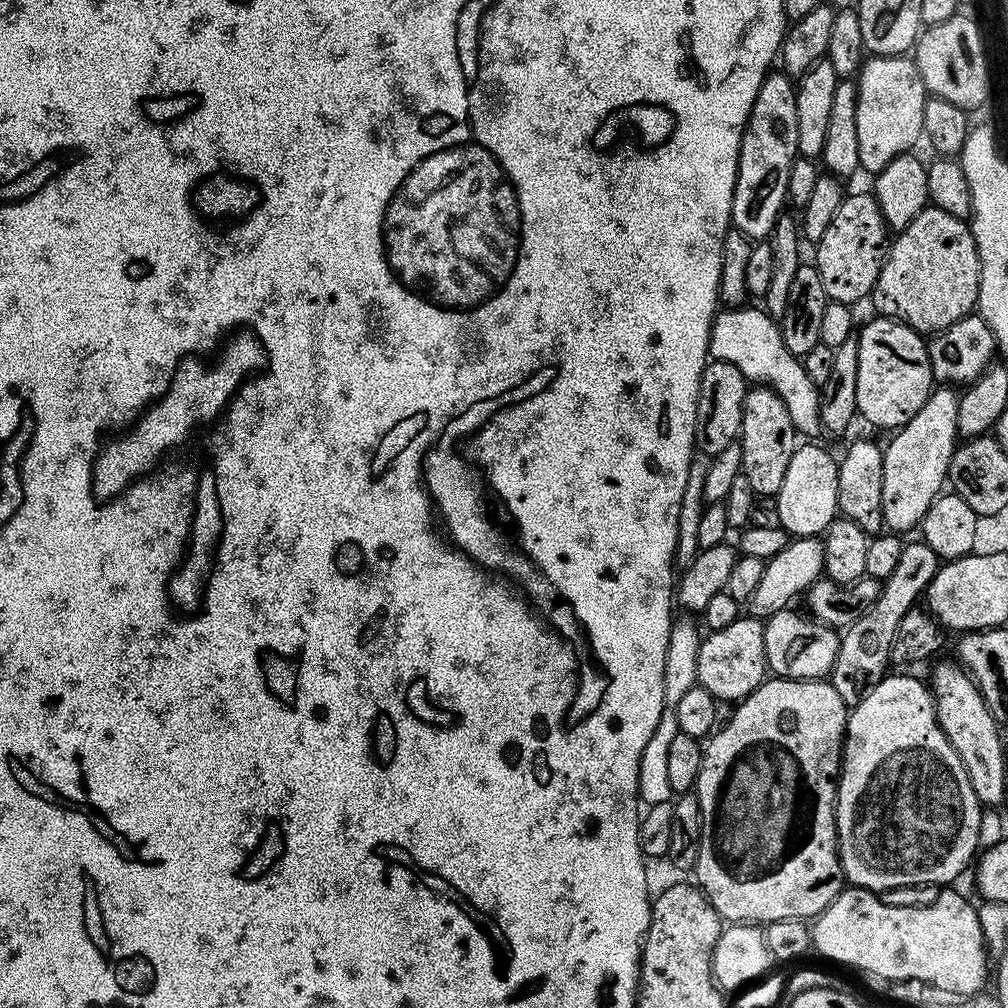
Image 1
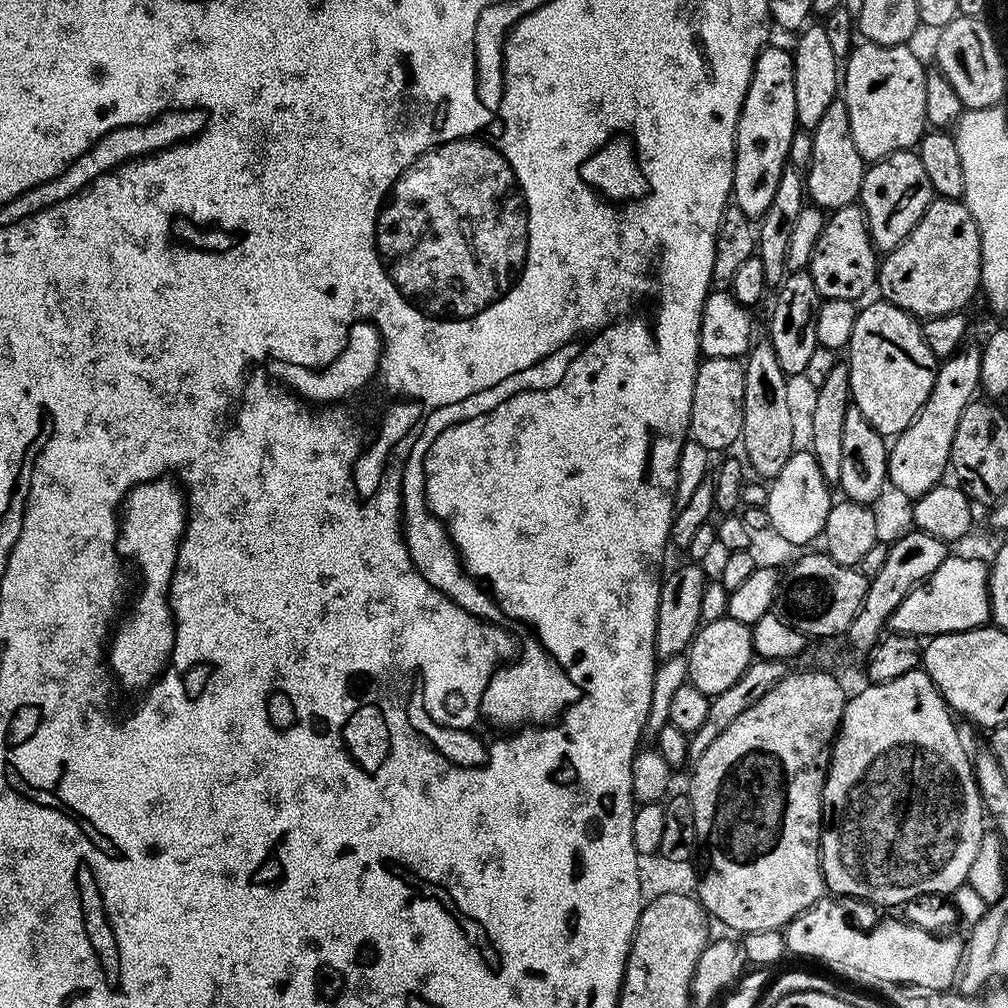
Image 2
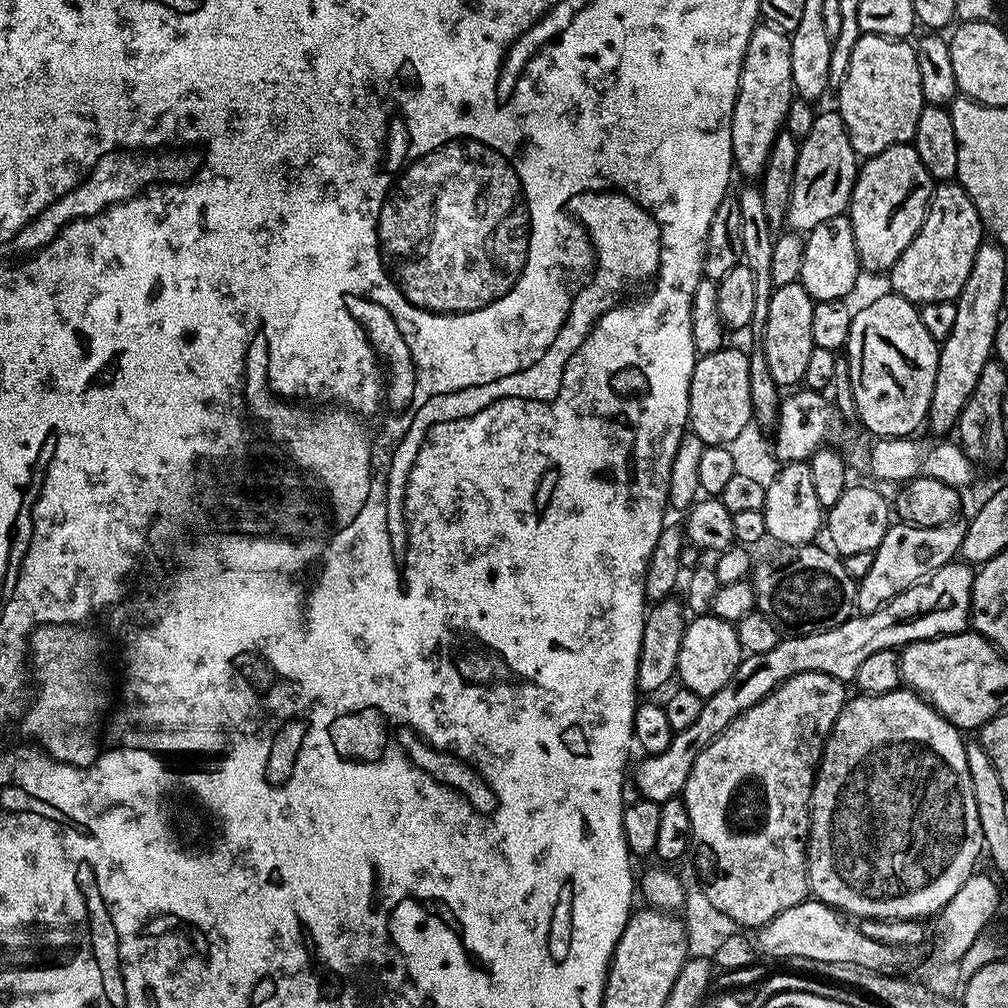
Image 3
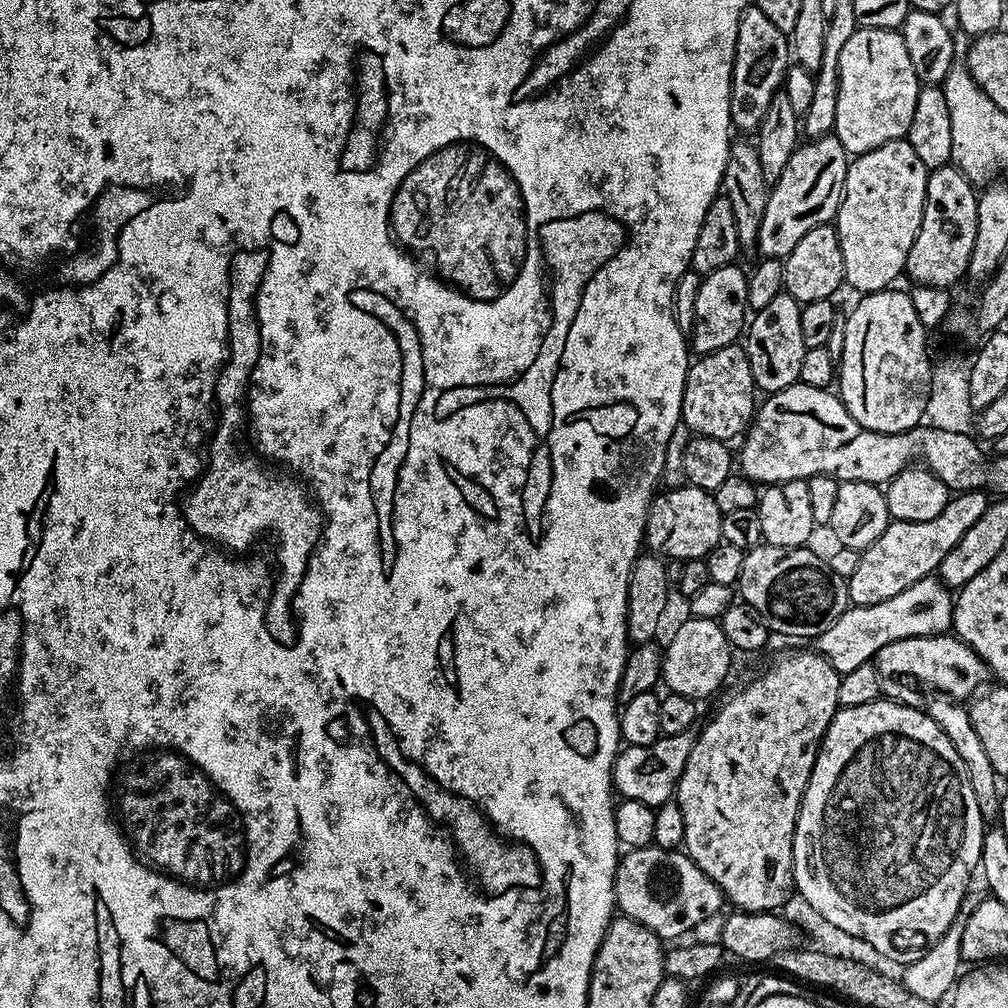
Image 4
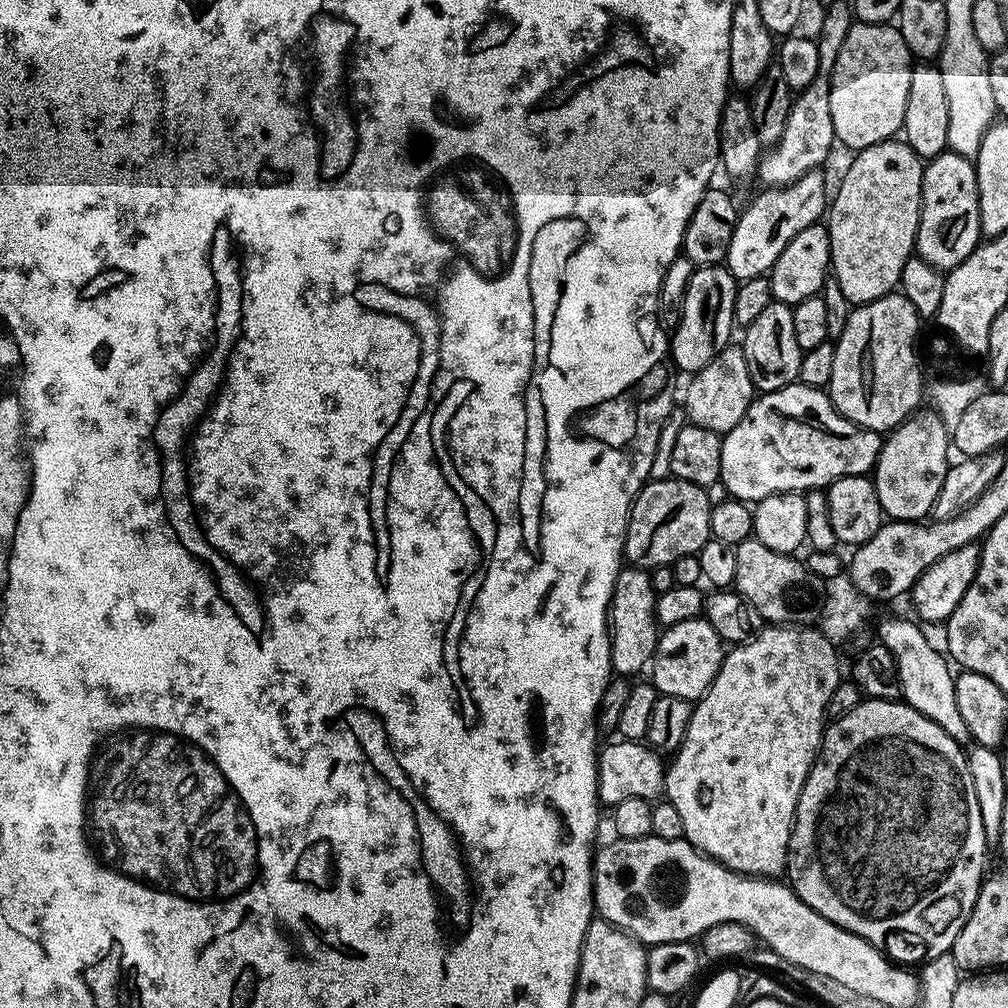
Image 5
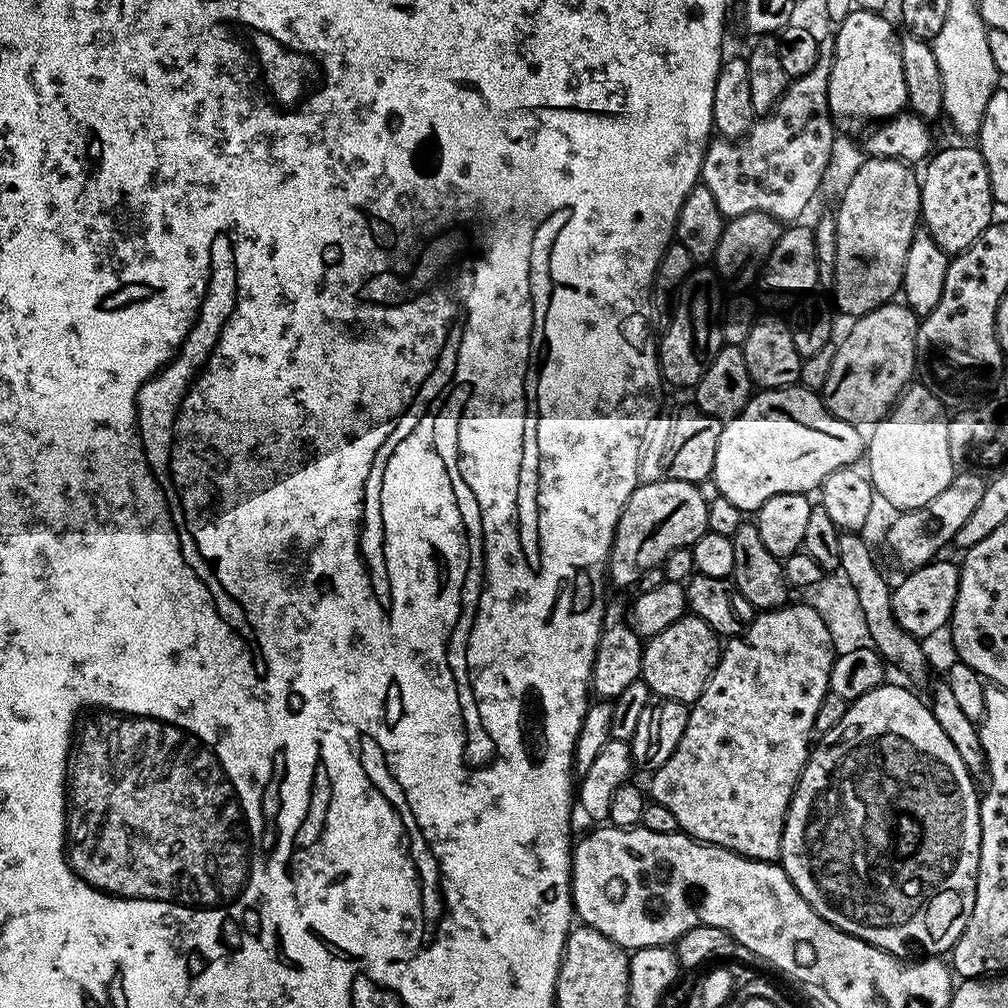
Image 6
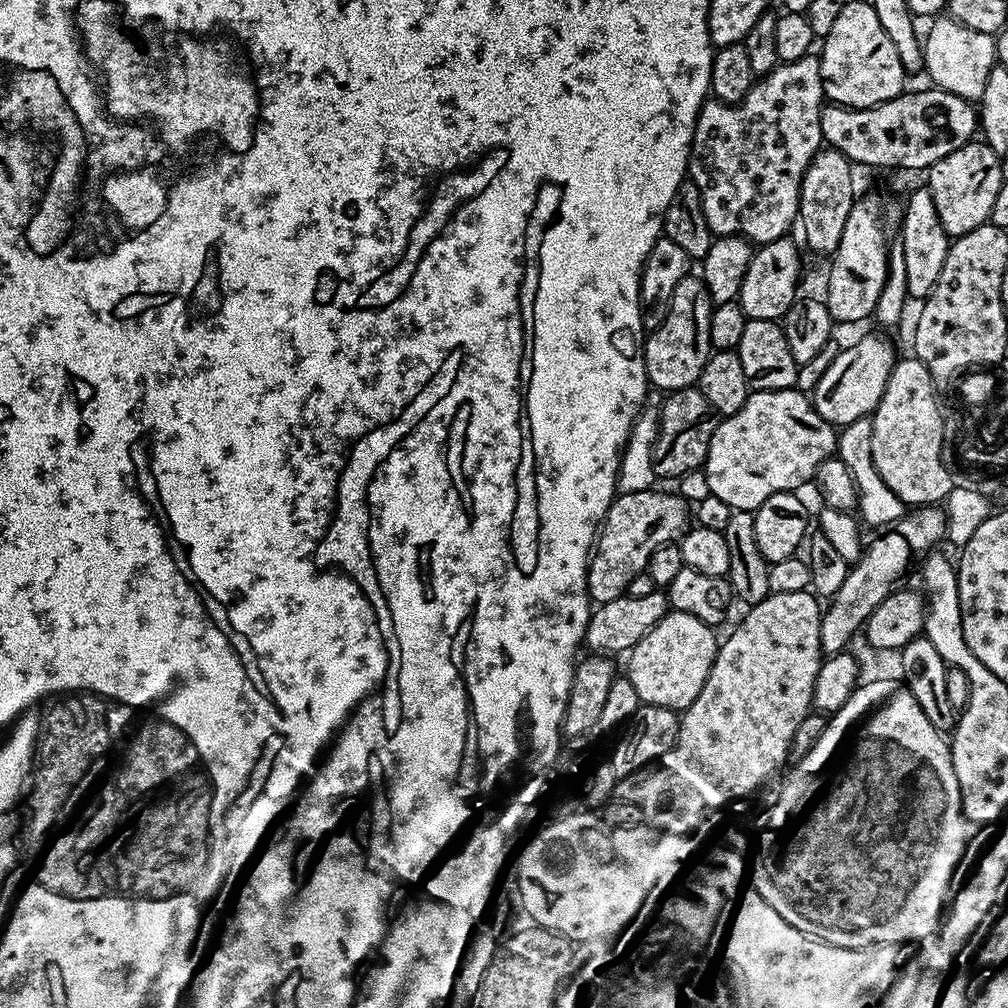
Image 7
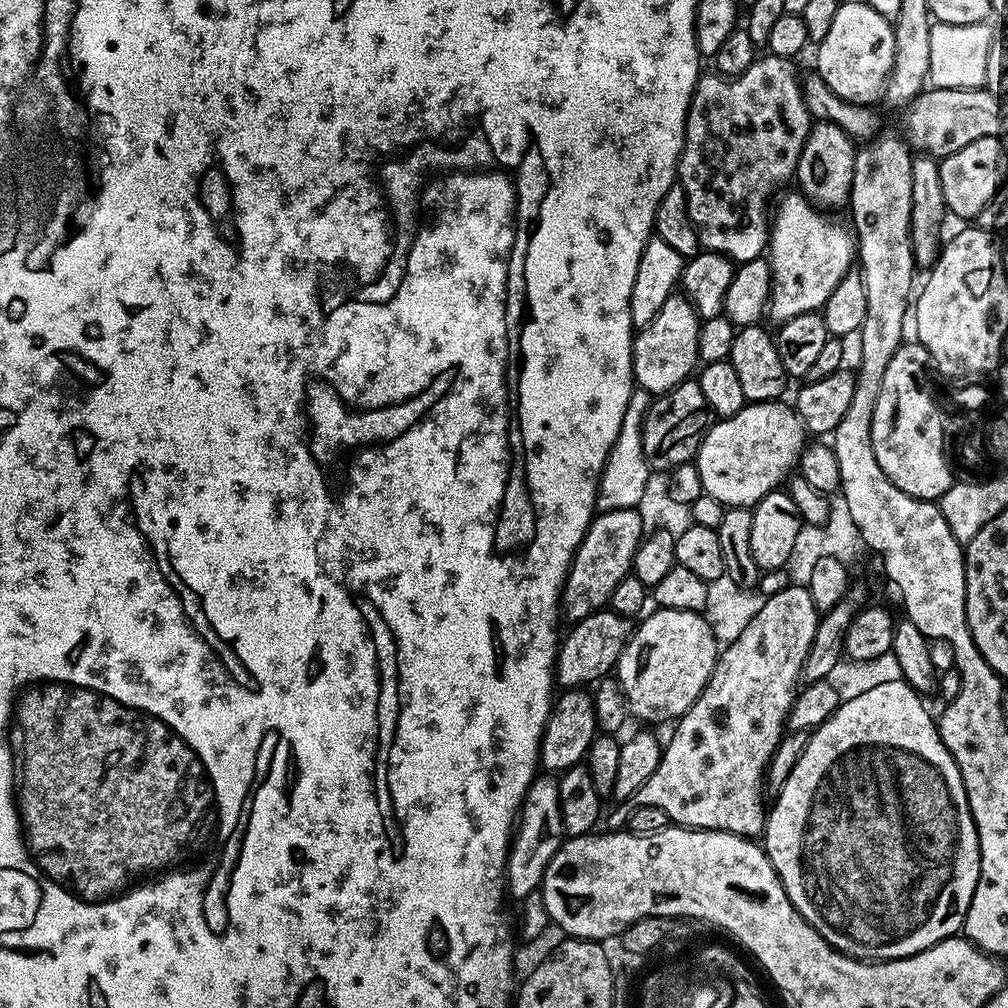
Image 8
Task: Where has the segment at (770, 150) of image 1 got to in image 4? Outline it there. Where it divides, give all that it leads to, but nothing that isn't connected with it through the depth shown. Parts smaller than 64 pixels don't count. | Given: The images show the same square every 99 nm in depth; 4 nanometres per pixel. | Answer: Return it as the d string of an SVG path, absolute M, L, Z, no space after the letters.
M749 6L742 14L738 22L738 42L736 43L736 53L734 54L734 66L732 67L732 85L730 86L730 114L732 115L732 127L737 133L755 133L762 122L762 114L766 114L766 106L774 98L774 94L781 91L784 83L785 72L790 65L790 40L785 32L778 30L766 14L755 6Z

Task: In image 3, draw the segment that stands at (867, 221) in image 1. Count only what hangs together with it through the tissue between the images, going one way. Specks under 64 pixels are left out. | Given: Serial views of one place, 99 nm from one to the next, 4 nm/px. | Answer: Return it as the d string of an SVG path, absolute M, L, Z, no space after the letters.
M847 215L835 216L818 226L814 226L812 232L807 233L804 241L804 257L802 258L802 270L800 271L799 283L810 294L813 301L822 300L843 300L850 297L856 288L856 279L862 276L858 250L854 246L854 230Z

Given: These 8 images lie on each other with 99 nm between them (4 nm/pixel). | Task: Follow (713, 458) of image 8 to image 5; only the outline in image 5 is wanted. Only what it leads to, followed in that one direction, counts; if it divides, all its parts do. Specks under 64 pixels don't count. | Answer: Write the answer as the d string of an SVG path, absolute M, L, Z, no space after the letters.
M802 383L788 384L782 390L765 392L753 399L742 422L722 436L722 470L719 483L726 486L729 497L745 502L758 502L779 492L807 494L827 489L843 476L867 476L876 467L882 436L850 422L832 405L827 391Z

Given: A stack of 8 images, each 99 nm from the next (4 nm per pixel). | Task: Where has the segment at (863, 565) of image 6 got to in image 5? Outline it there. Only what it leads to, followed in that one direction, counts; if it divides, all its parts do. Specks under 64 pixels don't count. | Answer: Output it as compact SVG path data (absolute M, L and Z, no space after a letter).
M884 620L880 624L880 636L878 636L879 643L884 644L886 650L890 650L896 663L903 703L918 710L918 714L930 718L930 722L942 726L942 730L946 730L950 738L954 738L957 742L967 741L969 734L966 730L966 722L962 714L958 714L958 698L954 698L956 685L954 672L948 669L949 661L945 653L941 649L940 653L928 641L927 634L919 628L921 625L916 624L911 624L908 620Z

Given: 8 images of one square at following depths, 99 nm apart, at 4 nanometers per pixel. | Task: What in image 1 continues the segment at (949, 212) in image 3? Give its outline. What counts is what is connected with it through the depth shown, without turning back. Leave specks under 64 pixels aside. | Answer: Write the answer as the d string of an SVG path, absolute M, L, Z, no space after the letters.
M931 206L922 209L910 226L899 229L887 249L884 265L880 268L878 282L872 287L870 303L879 315L889 320L900 320L921 334L935 334L958 322L976 308L980 259L967 219L946 214L946 210Z

